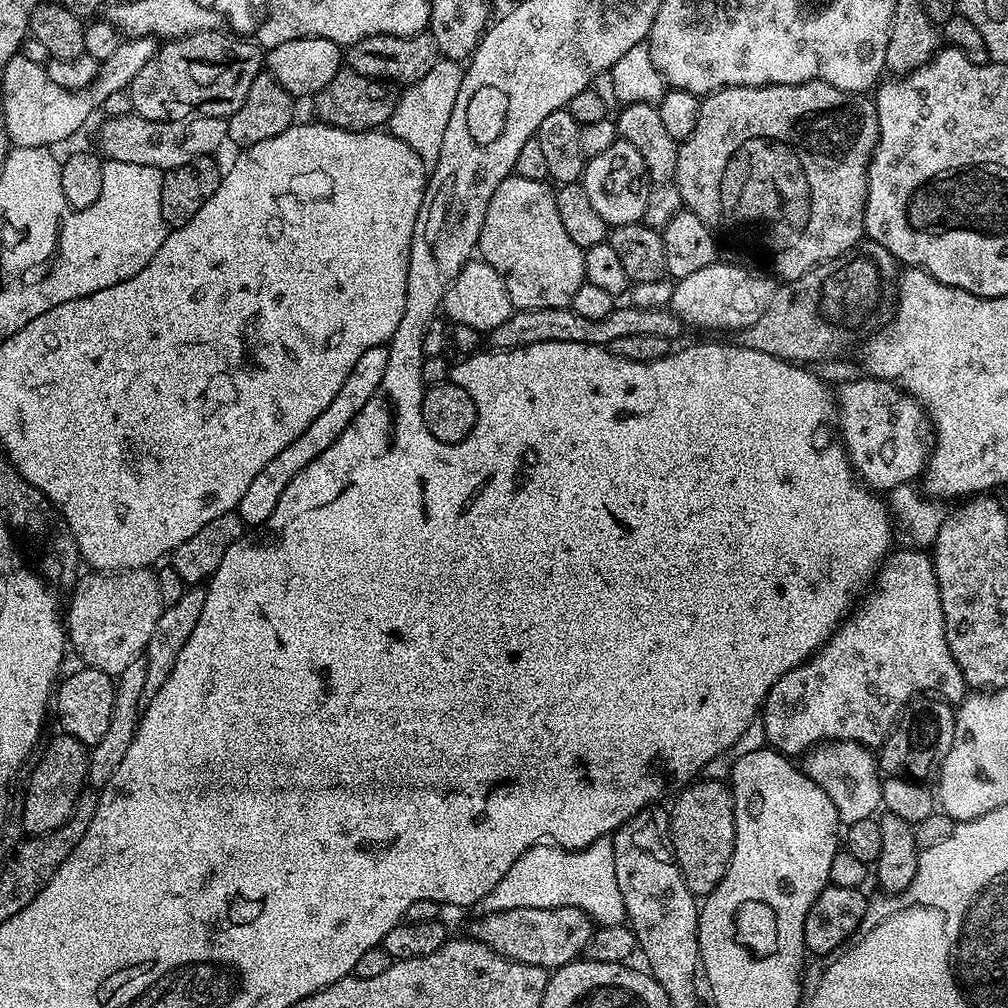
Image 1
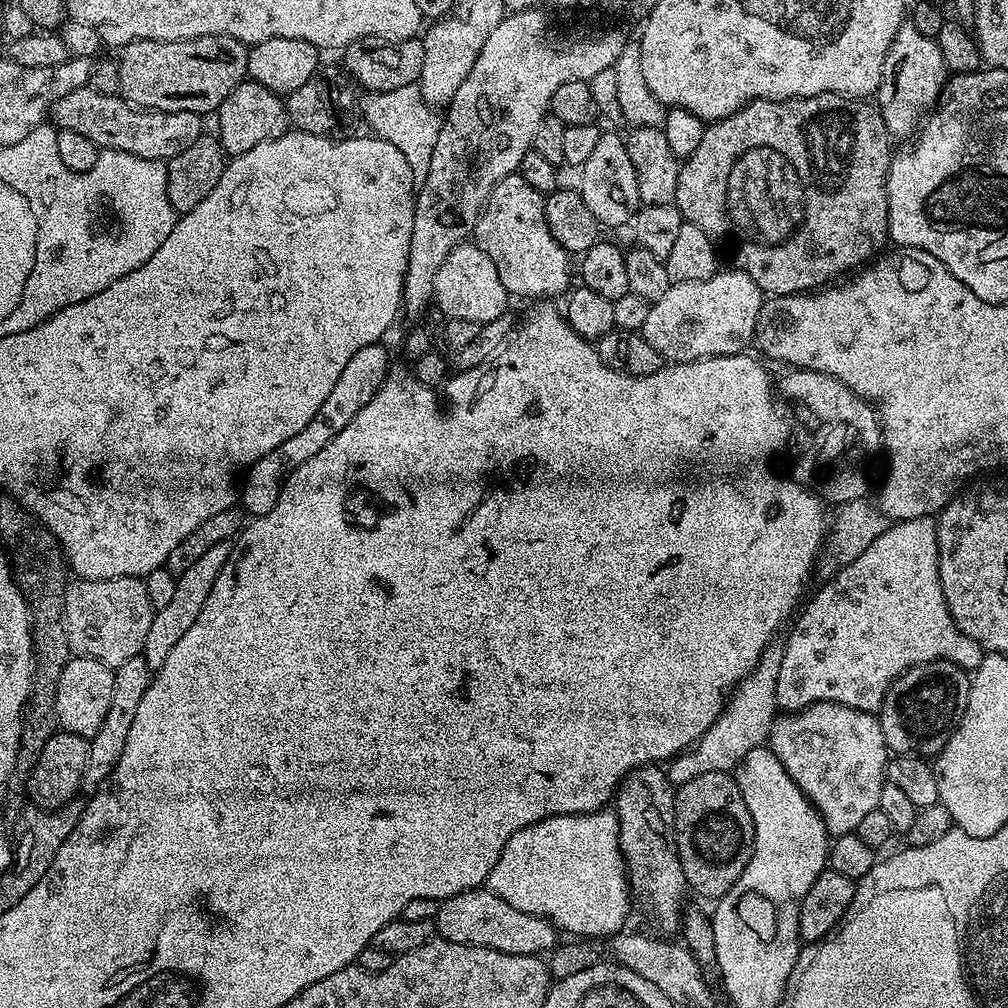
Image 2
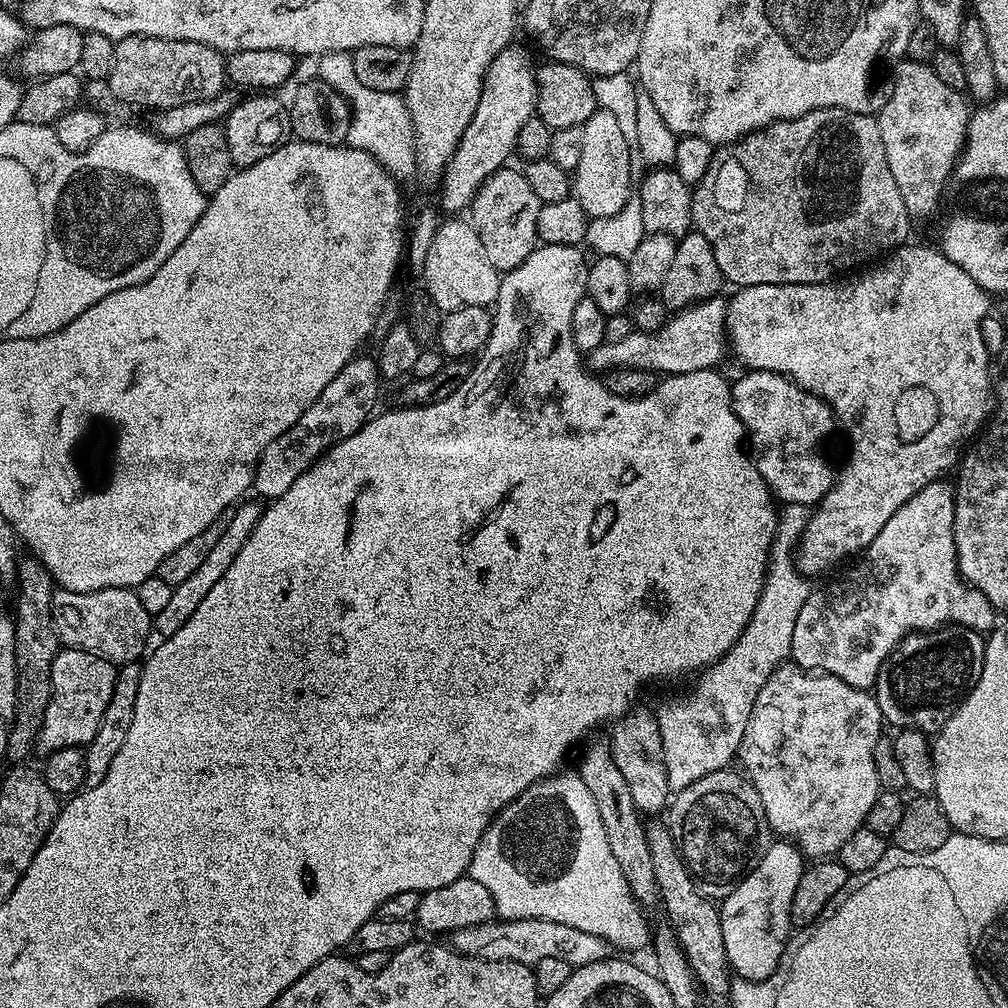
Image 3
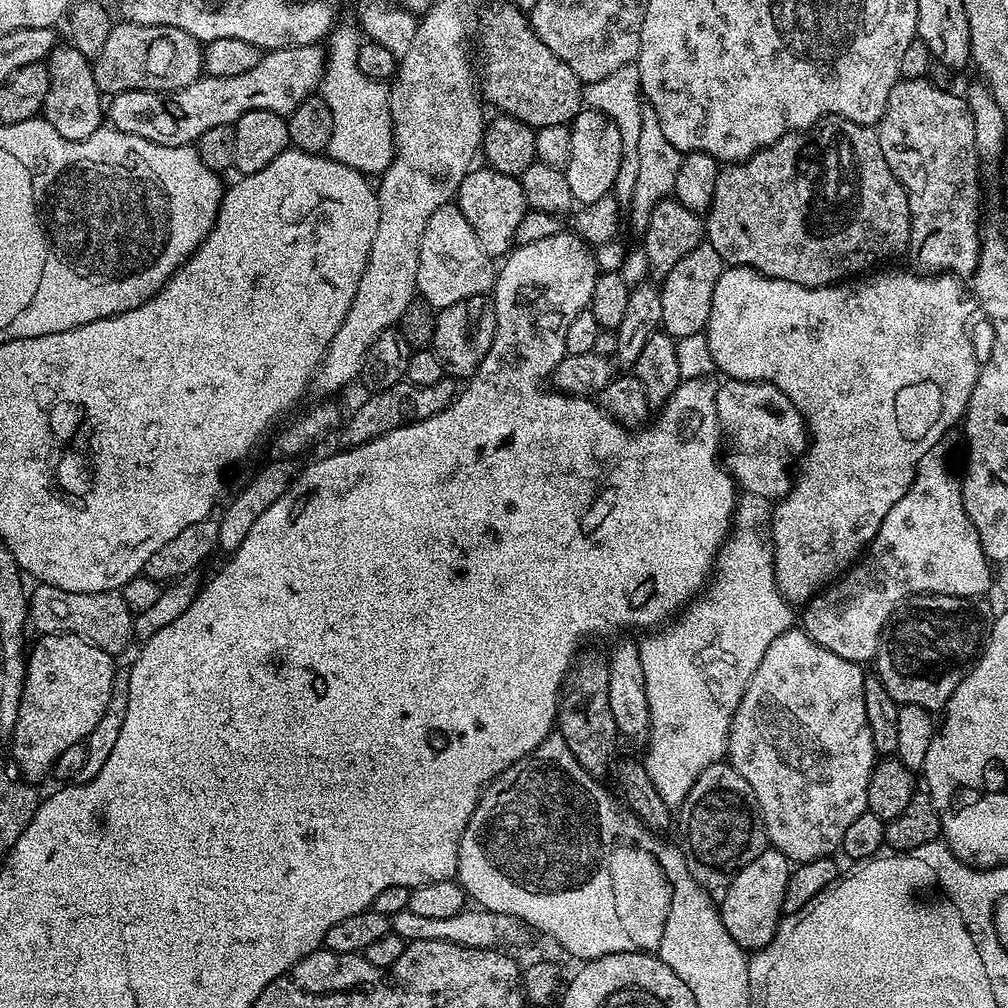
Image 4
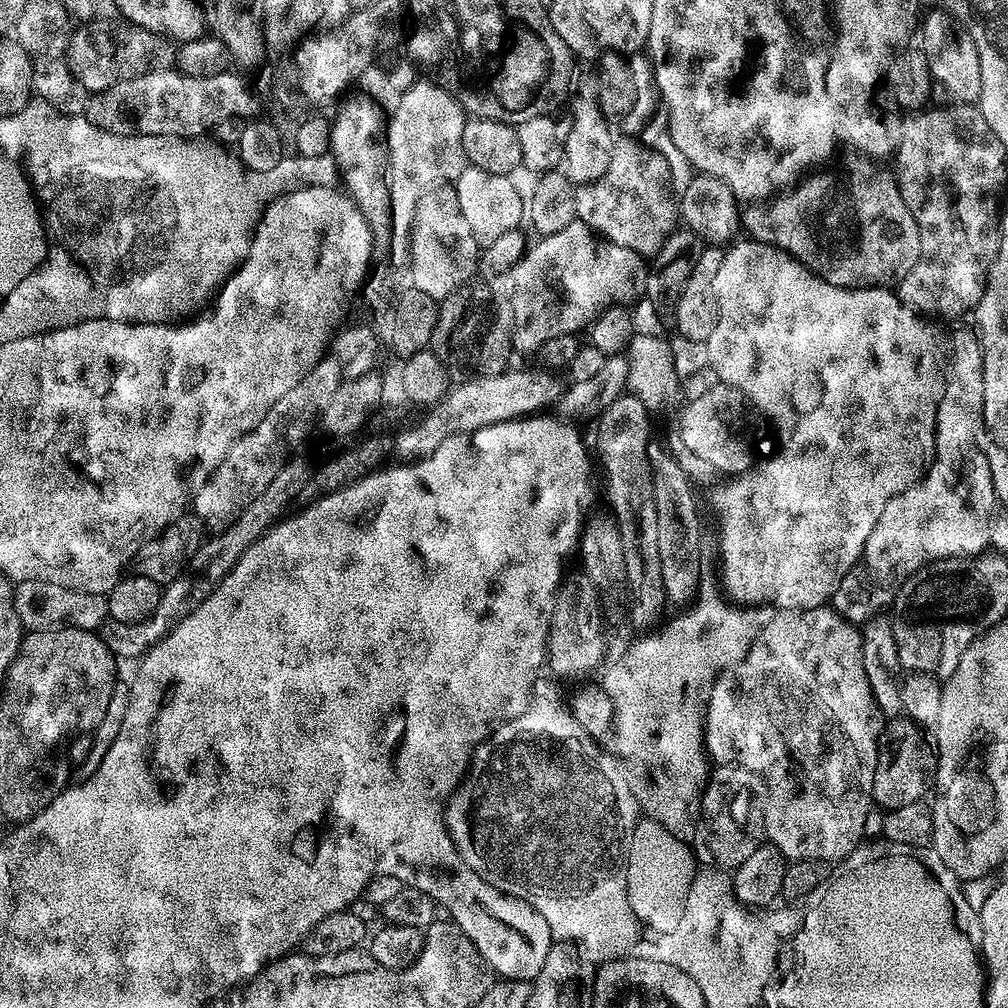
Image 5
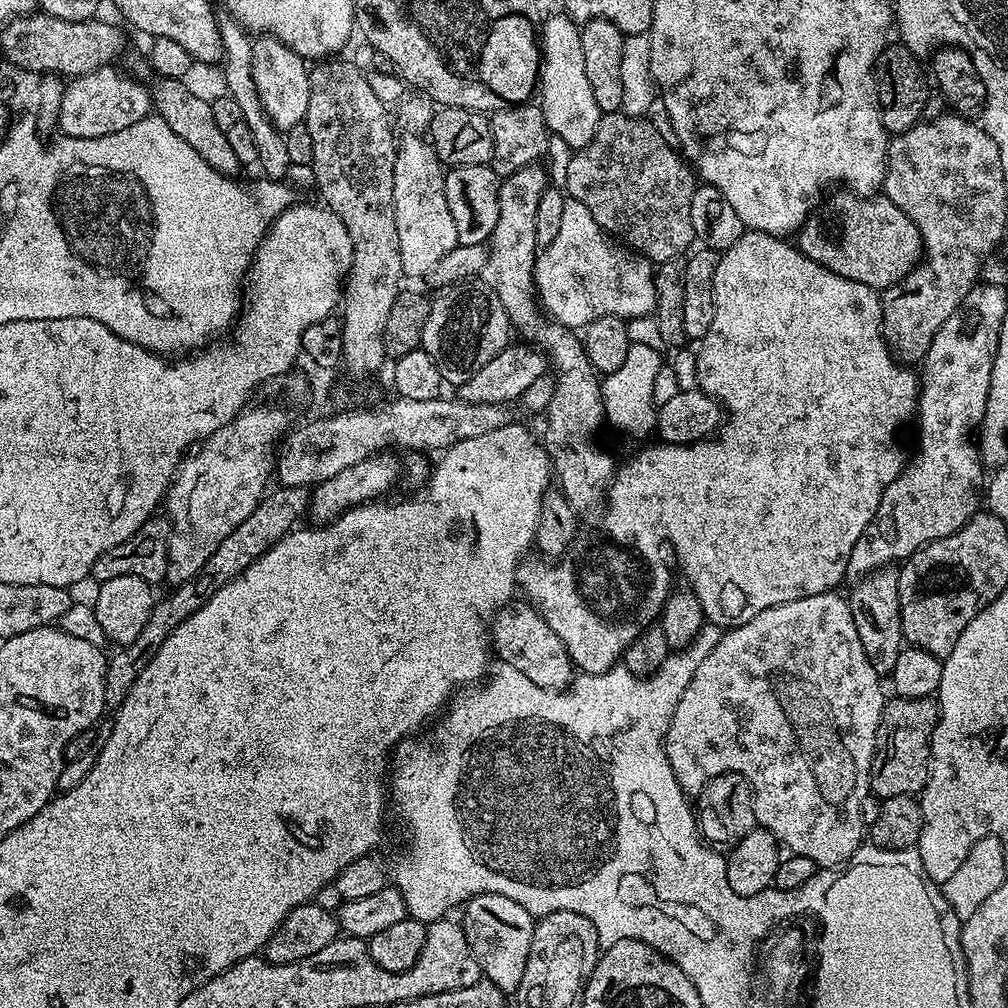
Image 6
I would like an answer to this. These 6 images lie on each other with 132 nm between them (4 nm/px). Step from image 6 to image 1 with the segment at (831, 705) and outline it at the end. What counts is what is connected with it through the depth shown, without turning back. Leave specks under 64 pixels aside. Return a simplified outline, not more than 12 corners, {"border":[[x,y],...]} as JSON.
{"border":[[853,740],[821,742],[804,772],[826,790],[841,825],[881,811],[877,753]]}

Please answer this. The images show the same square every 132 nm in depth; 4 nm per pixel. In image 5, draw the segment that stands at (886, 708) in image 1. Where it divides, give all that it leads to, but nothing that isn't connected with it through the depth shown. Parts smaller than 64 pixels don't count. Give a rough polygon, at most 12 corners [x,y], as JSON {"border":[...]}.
{"border":[[950,340],[934,455],[886,502],[831,607],[863,626],[937,560],[976,558],[998,508],[978,443],[982,356]]}

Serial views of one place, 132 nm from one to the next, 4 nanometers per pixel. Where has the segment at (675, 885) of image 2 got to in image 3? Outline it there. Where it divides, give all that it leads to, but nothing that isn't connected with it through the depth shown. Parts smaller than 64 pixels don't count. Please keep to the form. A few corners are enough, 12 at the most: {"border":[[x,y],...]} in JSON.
{"border":[[637,707],[615,721],[610,743],[634,806],[670,800],[660,721]]}

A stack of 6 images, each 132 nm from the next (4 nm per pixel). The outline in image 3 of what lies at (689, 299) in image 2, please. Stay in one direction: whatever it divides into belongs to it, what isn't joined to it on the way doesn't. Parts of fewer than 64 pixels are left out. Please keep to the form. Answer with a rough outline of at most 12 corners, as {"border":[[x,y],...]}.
{"border":[[723,295],[586,354],[593,373],[715,369],[729,351]]}

